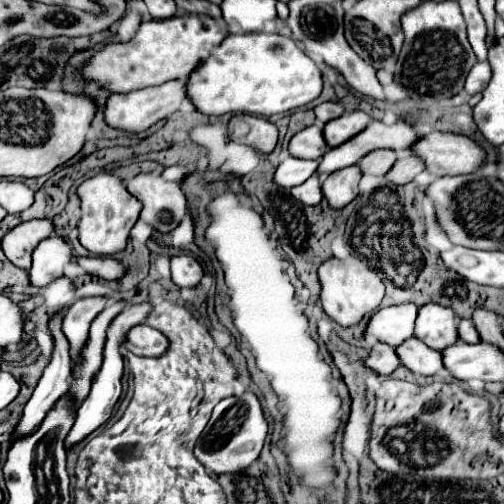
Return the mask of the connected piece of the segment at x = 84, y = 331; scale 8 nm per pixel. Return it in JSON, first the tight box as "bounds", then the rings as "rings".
{"bounds":[61,297,105,365],"rings":[[[87,297],[73,303],[67,309],[61,323],[61,331],[69,341],[71,365],[77,365],[81,361],[81,349],[87,343],[89,325],[103,307],[105,307],[105,297]]]}

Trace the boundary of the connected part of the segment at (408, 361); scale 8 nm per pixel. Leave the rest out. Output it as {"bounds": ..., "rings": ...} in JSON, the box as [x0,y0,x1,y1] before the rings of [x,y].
{"bounds":[395,339,443,375],"rings":[[[407,339],[403,345],[395,349],[399,353],[399,361],[403,367],[413,371],[415,375],[435,375],[443,369],[441,353],[435,349],[429,349],[419,339]]]}

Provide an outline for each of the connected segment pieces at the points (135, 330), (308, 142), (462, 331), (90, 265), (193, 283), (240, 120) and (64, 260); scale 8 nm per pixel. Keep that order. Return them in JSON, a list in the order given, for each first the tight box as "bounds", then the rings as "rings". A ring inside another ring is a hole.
[{"bounds":[125,325,169,357],"rings":[[[149,325],[131,327],[125,341],[125,347],[131,353],[143,355],[143,357],[161,357],[167,351],[167,345],[169,345],[167,337],[163,337],[163,333],[159,333]]]},{"bounds":[289,125,327,159],"rings":[[[311,125],[295,133],[289,141],[289,153],[299,159],[319,159],[327,151],[323,131],[317,125]]]},{"bounds":[459,319,479,343],"rings":[[[463,319],[459,323],[459,341],[463,341],[463,343],[479,343],[479,335],[477,335],[471,319]]]},{"bounds":[73,257,123,279],"rings":[[[73,257],[73,261],[87,273],[103,279],[119,279],[123,275],[123,265],[111,257]]]},{"bounds":[171,255,203,289],"rings":[[[179,255],[171,259],[171,273],[173,273],[173,283],[183,289],[183,287],[197,287],[201,277],[203,277],[203,269],[199,265],[199,261],[191,255]]]},{"bounds":[229,115,277,153],"rings":[[[233,115],[229,129],[233,131],[233,137],[237,137],[237,141],[251,145],[263,153],[271,153],[277,145],[277,127],[263,117]],[[241,127],[247,127],[247,131]]]},{"bounds":[29,237,71,287],"rings":[[[61,237],[45,239],[33,251],[33,265],[29,269],[29,283],[33,287],[43,287],[63,275],[63,267],[71,263],[71,245]]]}]

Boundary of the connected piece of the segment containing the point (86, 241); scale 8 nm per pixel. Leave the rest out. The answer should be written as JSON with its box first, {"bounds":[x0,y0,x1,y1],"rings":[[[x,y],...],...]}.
{"bounds":[77,173,141,255],"rings":[[[97,173],[77,187],[77,195],[81,201],[79,243],[93,255],[115,255],[123,251],[141,211],[141,203],[127,191],[123,179],[113,173]]]}

